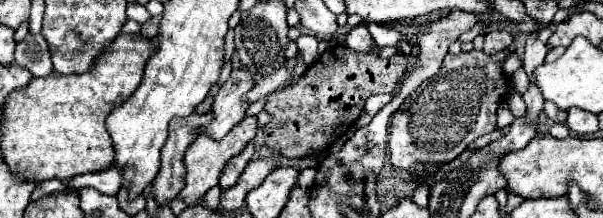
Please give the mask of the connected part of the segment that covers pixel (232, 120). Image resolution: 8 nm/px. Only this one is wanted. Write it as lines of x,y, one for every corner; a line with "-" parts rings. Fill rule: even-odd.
246,68
232,70
232,76
222,84
218,96
214,96
214,120
200,132
206,132
216,140
224,138
244,118
248,102
244,102
242,96
252,90
252,86
252,72
248,72

